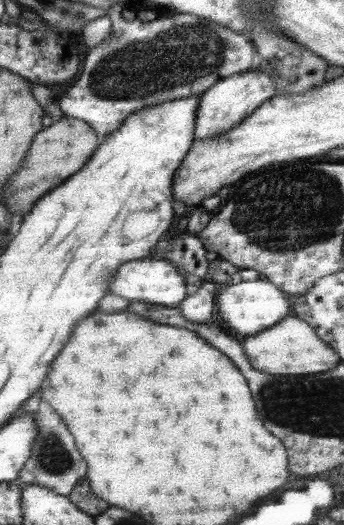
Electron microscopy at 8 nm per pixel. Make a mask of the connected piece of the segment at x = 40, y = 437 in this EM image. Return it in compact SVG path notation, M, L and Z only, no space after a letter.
M43 405L34 412L33 418L35 429L37 429L33 451L30 453L30 457L17 481L21 485L43 487L63 496L71 494L78 481L85 479L86 476L86 463L74 445L74 437L71 436L70 430L66 428L66 422L49 405Z

